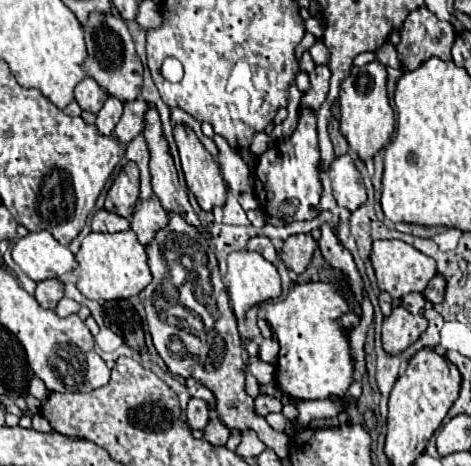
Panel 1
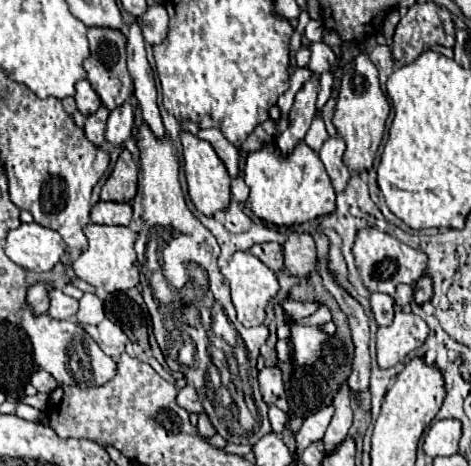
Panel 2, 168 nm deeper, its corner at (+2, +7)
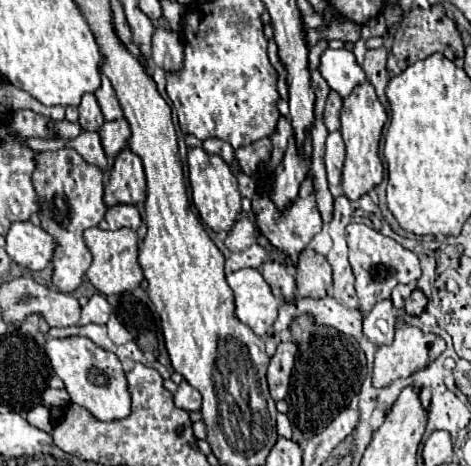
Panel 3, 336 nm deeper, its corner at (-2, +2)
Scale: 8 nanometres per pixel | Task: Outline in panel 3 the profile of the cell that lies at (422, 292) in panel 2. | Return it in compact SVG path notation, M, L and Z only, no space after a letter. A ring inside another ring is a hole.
M415 288L413 294L407 298L407 304L405 304L405 312L407 314L413 314L413 316L419 316L427 306L427 296L423 294L423 290Z

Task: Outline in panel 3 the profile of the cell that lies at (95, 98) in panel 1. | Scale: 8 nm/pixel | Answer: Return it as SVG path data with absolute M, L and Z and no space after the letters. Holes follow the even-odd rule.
M85 94L79 104L79 124L83 126L83 130L99 130L103 122L105 120L95 94Z

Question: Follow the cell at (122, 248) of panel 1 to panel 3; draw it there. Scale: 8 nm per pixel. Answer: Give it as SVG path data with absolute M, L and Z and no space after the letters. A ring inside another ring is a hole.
M89 228L85 234L85 244L93 254L93 262L87 270L89 282L105 296L131 292L139 288L143 280L143 272L137 264L137 234L131 228L119 228L119 230L101 230L101 228Z

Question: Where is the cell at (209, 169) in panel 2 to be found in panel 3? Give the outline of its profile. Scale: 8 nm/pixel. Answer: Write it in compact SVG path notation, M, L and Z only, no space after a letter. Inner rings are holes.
M189 148L187 164L193 192L191 196L201 220L215 232L229 232L241 214L241 196L237 190L237 178L233 176L231 168L217 154L209 154L203 148Z

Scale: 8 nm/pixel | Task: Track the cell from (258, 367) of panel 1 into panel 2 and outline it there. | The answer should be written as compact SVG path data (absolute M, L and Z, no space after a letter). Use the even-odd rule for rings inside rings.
M249 251L235 253L233 259L229 261L229 265L221 269L221 273L229 281L229 285L231 285L231 297L233 297L235 309L237 309L237 319L245 327L263 325L263 321L267 317L267 307L269 307L271 299L279 291L279 283L277 283L275 273L265 263L261 263L255 255L251 255Z

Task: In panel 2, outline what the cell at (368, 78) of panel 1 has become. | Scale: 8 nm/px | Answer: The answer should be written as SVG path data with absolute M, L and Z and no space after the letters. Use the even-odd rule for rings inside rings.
M361 53L359 57L355 57L355 67L341 77L341 89L335 105L335 115L333 115L333 125L337 127L339 137L343 137L347 143L343 163L351 171L361 173L371 169L379 143L383 139L387 117L389 117L389 101L379 87L377 69L369 61L367 53Z

